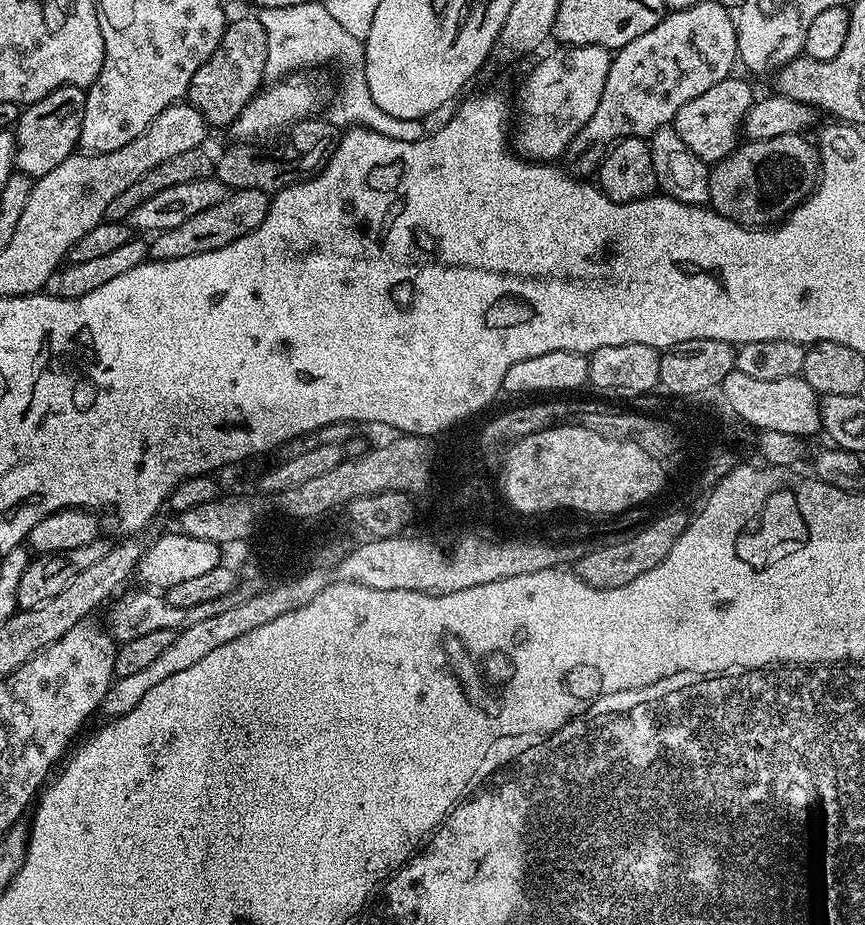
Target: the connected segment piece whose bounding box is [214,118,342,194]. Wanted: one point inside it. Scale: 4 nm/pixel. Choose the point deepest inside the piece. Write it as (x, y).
(313, 140)

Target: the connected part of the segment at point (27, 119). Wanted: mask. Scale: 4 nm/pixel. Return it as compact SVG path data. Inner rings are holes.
M72 84L62 86L46 98L27 105L14 125L16 137L15 171L33 178L50 174L54 166L66 162L76 151L82 134L82 118L86 114L87 91Z

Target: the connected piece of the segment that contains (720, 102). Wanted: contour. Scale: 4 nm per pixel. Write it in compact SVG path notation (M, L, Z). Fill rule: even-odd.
M736 79L718 82L718 86L710 86L710 90L686 102L686 106L678 110L674 121L678 138L682 138L682 142L686 142L686 146L690 146L690 150L694 150L694 154L698 154L698 158L709 166L725 160L741 143L744 119L754 103L751 86Z

